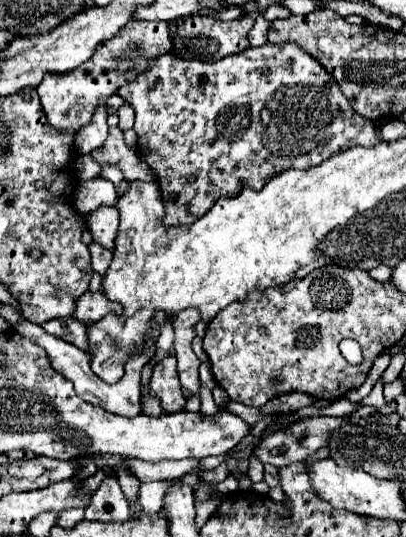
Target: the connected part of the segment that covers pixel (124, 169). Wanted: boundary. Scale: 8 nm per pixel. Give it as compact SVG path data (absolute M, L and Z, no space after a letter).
M117 125L109 129L107 141L99 149L91 151L91 157L101 167L117 165L127 181L141 179L141 181L153 181L155 183L155 179L151 177L151 169L147 167L147 163L141 161L141 157L139 157L139 153L135 149L125 145L123 131Z

